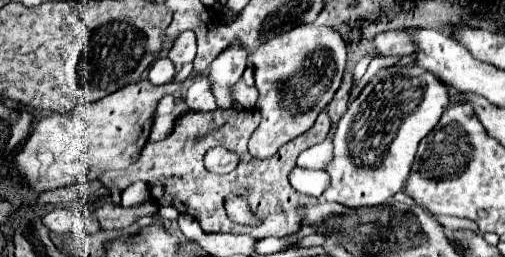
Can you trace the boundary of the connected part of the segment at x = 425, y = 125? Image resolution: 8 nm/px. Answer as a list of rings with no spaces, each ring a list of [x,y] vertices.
[[[388,67],[374,75],[338,123],[334,135],[334,161],[326,167],[330,185],[324,191],[324,199],[356,209],[382,205],[394,193],[402,191],[418,143],[438,123],[448,101],[444,83],[428,75],[422,67]]]

